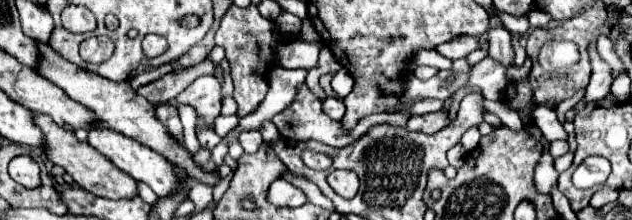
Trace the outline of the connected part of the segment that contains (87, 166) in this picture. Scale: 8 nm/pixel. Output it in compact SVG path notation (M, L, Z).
M36 115L38 127L42 129L44 137L46 137L46 155L54 165L60 165L66 169L66 173L70 173L74 177L74 181L98 195L98 197L106 197L106 199L134 199L138 195L138 185L136 179L132 179L128 173L124 173L122 169L118 169L110 159L106 159L100 151L96 151L90 143L82 143L76 139L76 135L72 131L62 129L60 125L56 125L50 117L46 115Z

